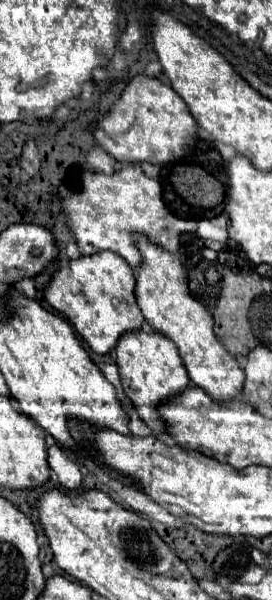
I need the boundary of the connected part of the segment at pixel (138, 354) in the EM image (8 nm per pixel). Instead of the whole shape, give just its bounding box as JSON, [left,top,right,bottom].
[115,331,189,435]

